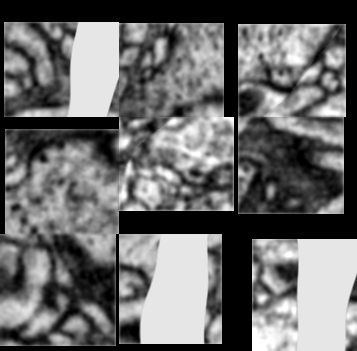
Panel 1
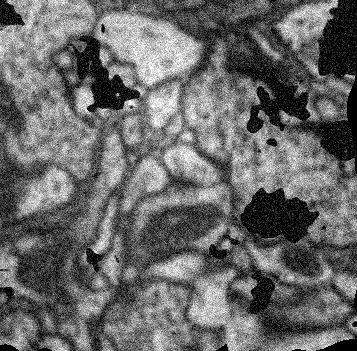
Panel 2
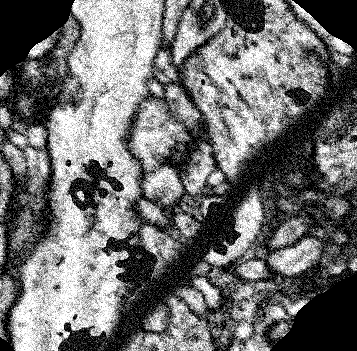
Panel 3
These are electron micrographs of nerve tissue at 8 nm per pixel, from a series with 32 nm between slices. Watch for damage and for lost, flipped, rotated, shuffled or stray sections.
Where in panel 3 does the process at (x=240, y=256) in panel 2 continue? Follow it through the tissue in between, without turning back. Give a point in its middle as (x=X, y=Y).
(x=182, y=107)

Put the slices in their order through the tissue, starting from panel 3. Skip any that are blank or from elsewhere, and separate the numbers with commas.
3, 1, 2

